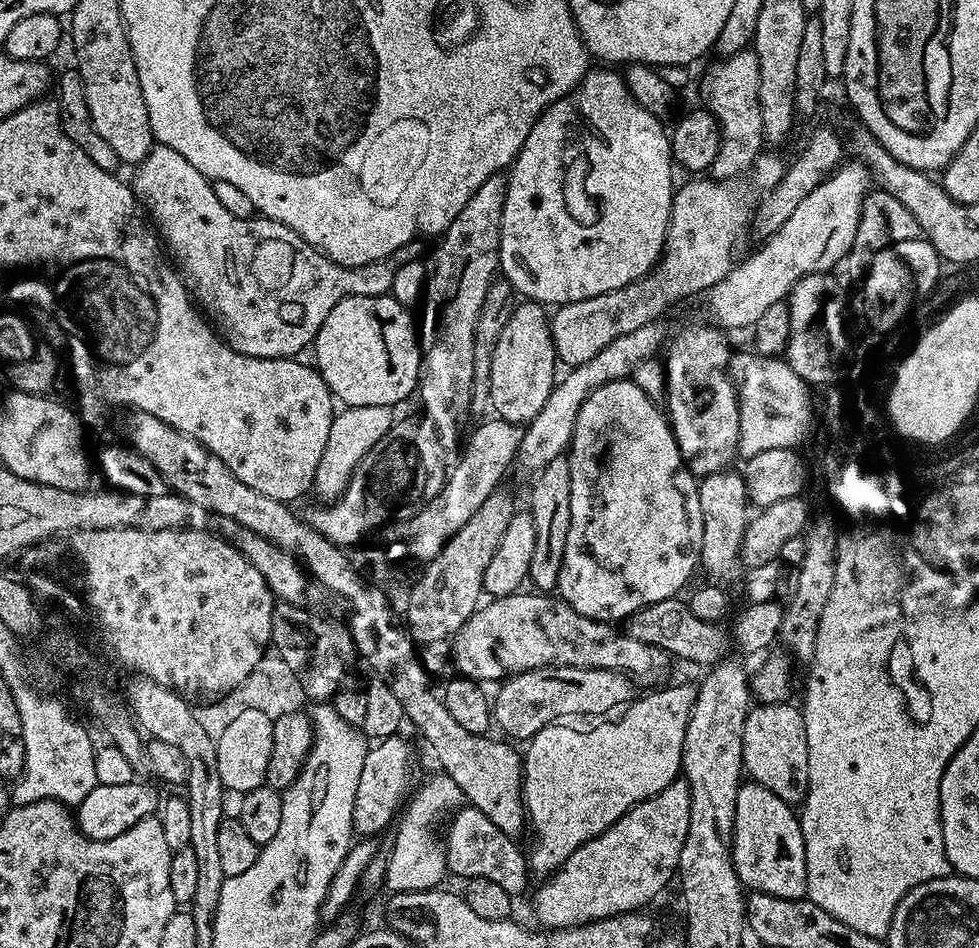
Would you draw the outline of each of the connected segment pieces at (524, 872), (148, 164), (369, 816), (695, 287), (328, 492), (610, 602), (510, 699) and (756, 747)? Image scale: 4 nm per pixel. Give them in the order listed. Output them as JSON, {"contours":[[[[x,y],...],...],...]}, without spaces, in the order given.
{"contours":[[[[471,806],[461,807],[452,818],[448,824],[448,833],[442,836],[447,871],[452,876],[490,878],[490,882],[502,886],[502,890],[514,898],[519,897],[519,892],[527,890],[530,877],[528,861],[513,837],[502,834],[502,830],[498,830],[498,826],[494,826],[494,822],[482,814],[482,810]]],[[[153,143],[135,172],[130,187],[147,219],[154,225],[171,263],[180,273],[201,313],[214,325],[220,339],[238,350],[238,354],[254,358],[299,357],[300,351],[315,341],[322,322],[326,322],[326,314],[330,314],[342,298],[387,296],[392,291],[395,269],[387,261],[375,260],[348,268],[325,256],[319,248],[306,242],[282,222],[267,218],[234,218],[234,214],[218,202],[212,181],[194,170],[194,166],[190,166],[178,150],[170,150],[170,146]]],[[[403,735],[387,736],[382,741],[373,743],[366,754],[366,762],[362,762],[362,774],[358,777],[358,790],[354,793],[354,814],[352,826],[357,837],[376,836],[395,821],[401,806],[409,799],[412,784],[412,748],[403,740]]],[[[692,178],[689,184],[684,184],[675,189],[672,197],[672,213],[668,219],[668,237],[664,240],[664,250],[660,254],[660,261],[652,271],[645,274],[641,280],[622,286],[618,290],[610,290],[606,294],[598,294],[590,298],[582,298],[582,302],[570,302],[559,305],[551,313],[552,341],[556,347],[559,363],[564,366],[575,366],[582,362],[590,362],[598,350],[610,346],[614,338],[622,334],[630,334],[638,330],[638,326],[646,326],[661,319],[660,315],[671,304],[684,300],[687,296],[696,296],[707,293],[737,263],[736,251],[744,240],[744,235],[749,235],[752,226],[753,201],[748,201],[744,192],[739,192],[732,182],[725,182],[715,178]]],[[[347,406],[341,407],[332,417],[330,435],[326,438],[326,450],[318,461],[318,472],[314,474],[312,483],[315,495],[321,496],[321,501],[331,502],[346,490],[356,467],[366,458],[366,454],[390,430],[394,423],[392,408],[386,406]]],[[[635,379],[611,380],[604,386],[598,386],[586,402],[578,410],[578,418],[574,422],[574,434],[571,445],[566,453],[570,466],[570,530],[566,534],[566,554],[562,554],[562,570],[558,574],[559,599],[562,599],[578,614],[591,620],[607,620],[624,622],[642,606],[650,606],[654,602],[670,600],[681,595],[680,591],[688,584],[688,579],[695,574],[700,564],[702,550],[702,506],[698,506],[698,490],[700,485],[697,477],[684,465],[682,454],[678,450],[678,442],[672,433],[672,425],[667,417],[657,408],[653,397],[636,385]]],[[[535,668],[529,672],[518,672],[507,677],[497,687],[501,688],[496,692],[496,700],[494,696],[491,701],[494,724],[497,729],[500,727],[505,732],[505,737],[513,736],[508,738],[527,742],[547,724],[567,721],[567,716],[604,718],[607,712],[615,713],[621,706],[627,706],[637,699],[635,686],[633,677],[627,672],[614,670]]],[[[785,702],[753,707],[742,730],[742,758],[744,772],[752,775],[749,777],[755,783],[774,790],[782,802],[803,805],[808,792],[808,747],[804,714],[797,705]]]]}

